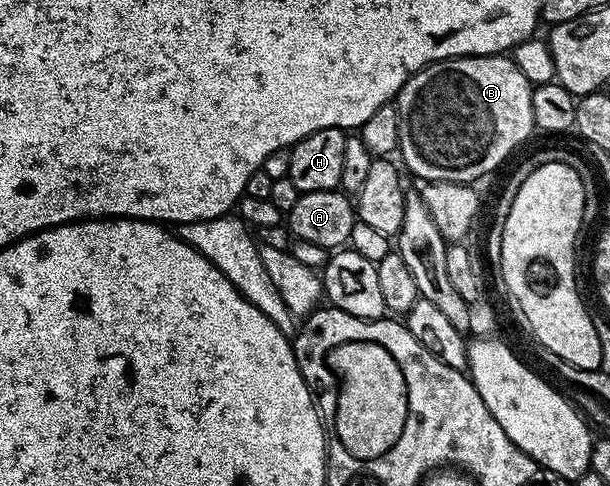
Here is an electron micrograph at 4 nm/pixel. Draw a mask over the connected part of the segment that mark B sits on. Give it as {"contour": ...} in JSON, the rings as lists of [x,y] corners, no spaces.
{"contour":[[[485,55],[483,57],[449,57],[447,61],[433,61],[425,69],[420,69],[409,81],[400,88],[394,98],[394,104],[398,111],[398,135],[400,143],[398,146],[398,157],[404,160],[403,168],[420,177],[425,181],[462,181],[465,183],[476,183],[479,177],[492,173],[531,133],[534,133],[532,123],[532,90],[534,85],[528,81],[526,75],[519,70],[513,58],[508,55]]]}

